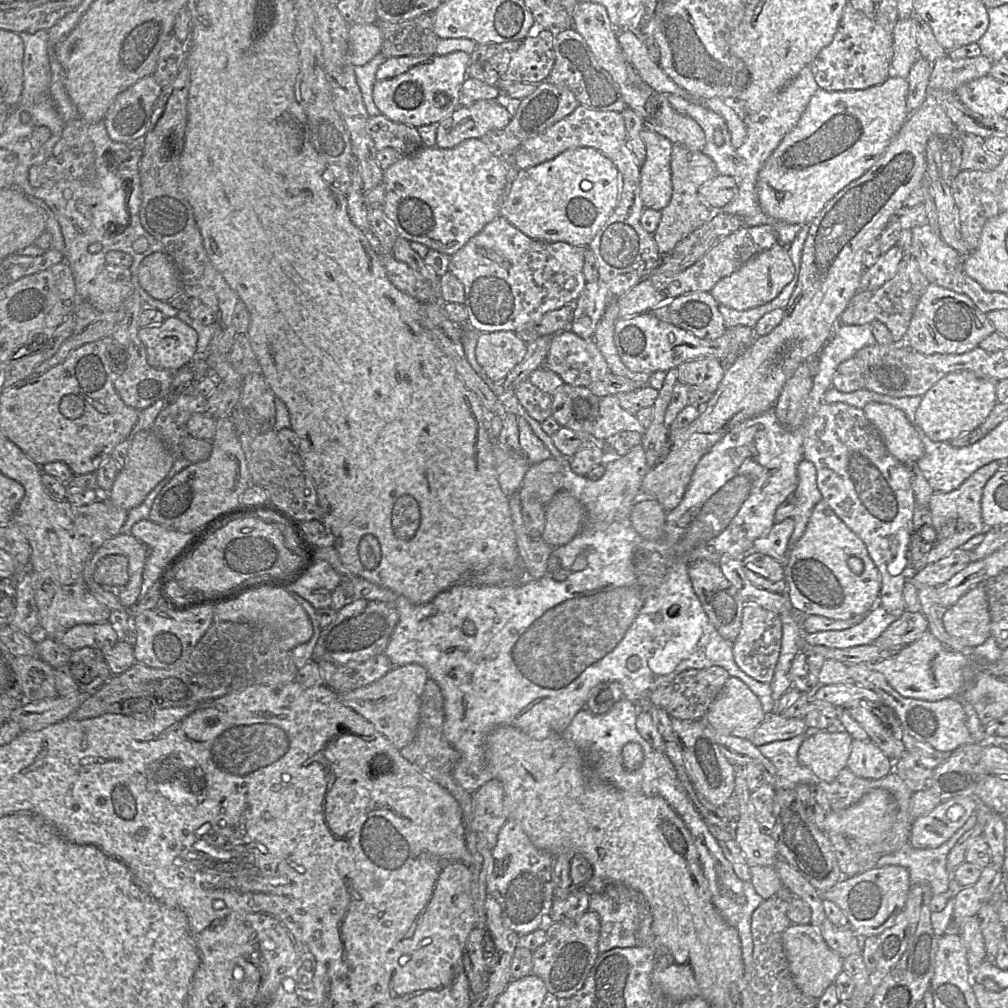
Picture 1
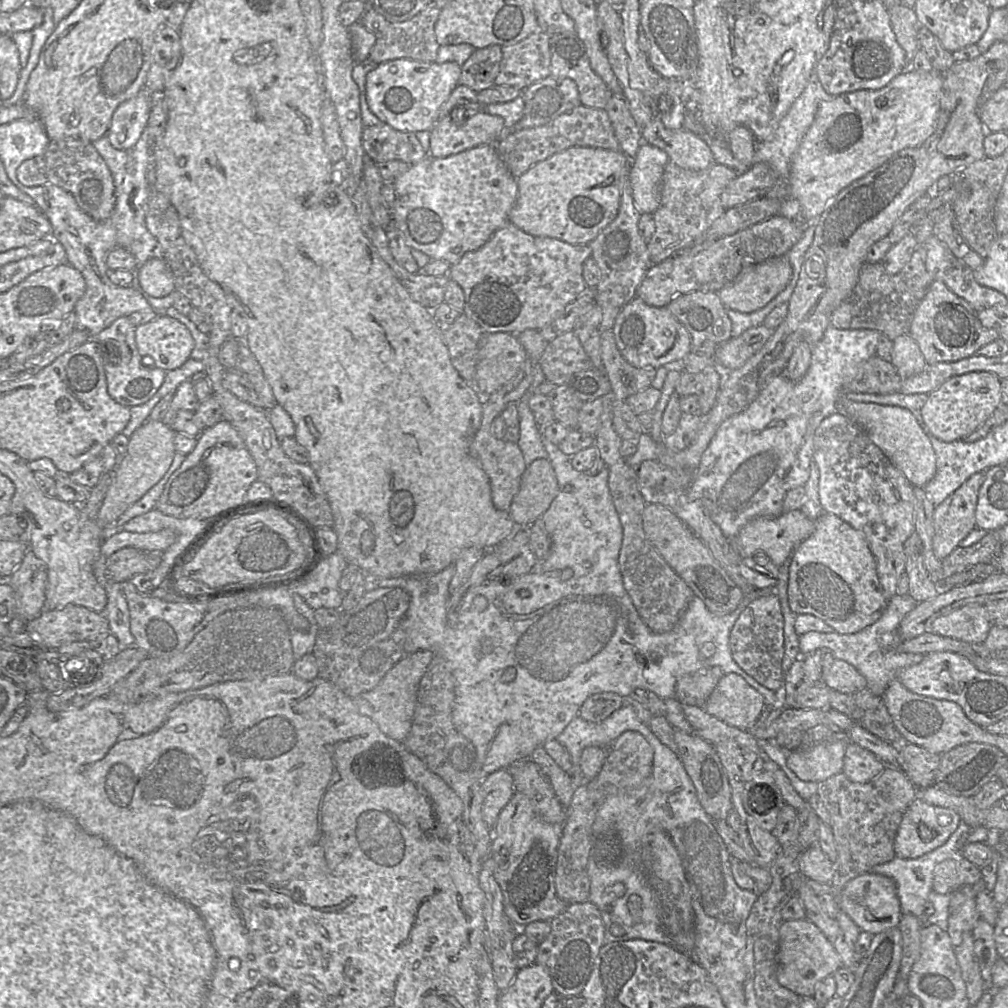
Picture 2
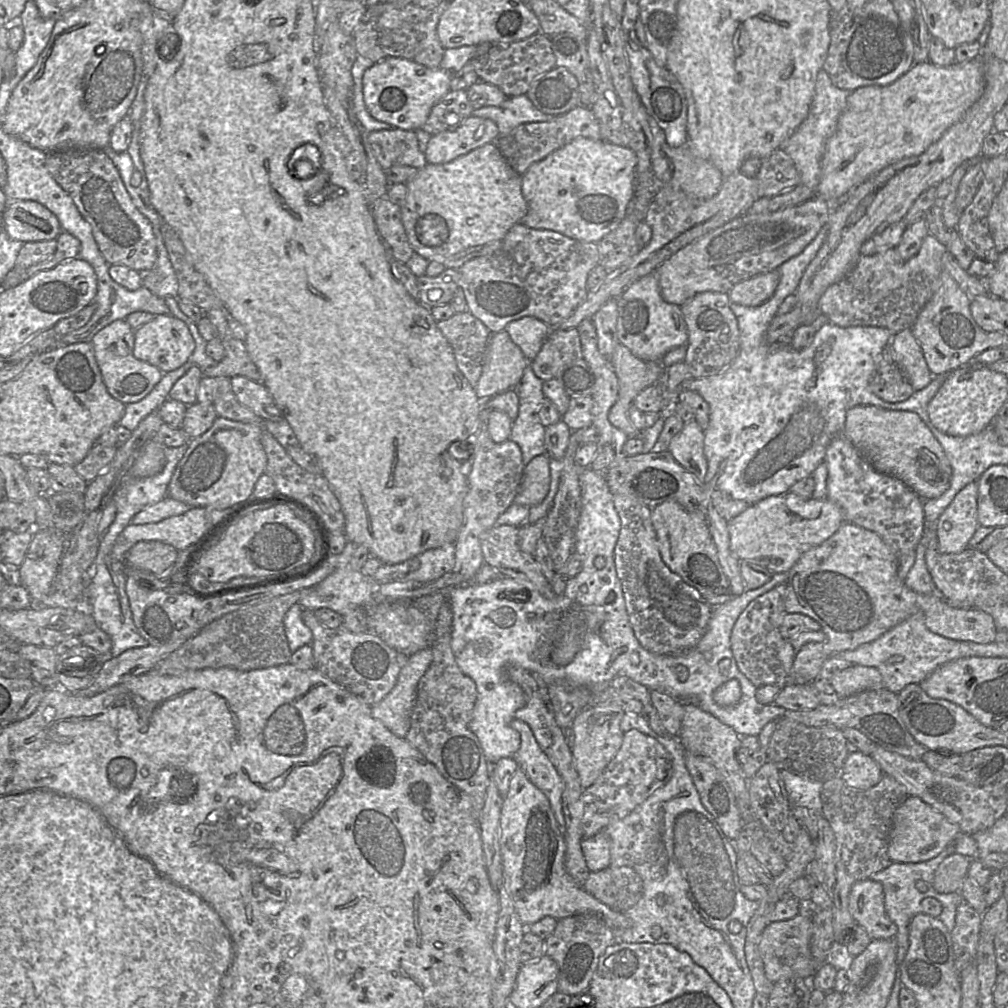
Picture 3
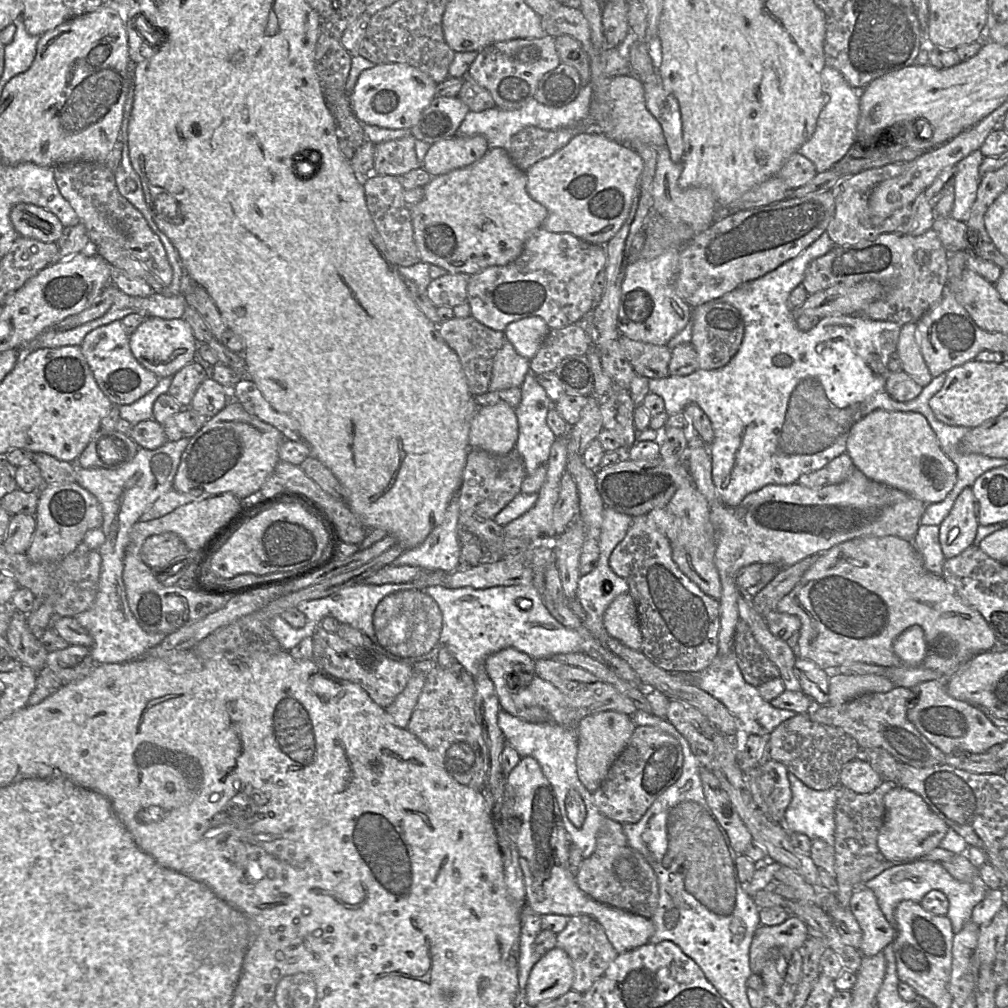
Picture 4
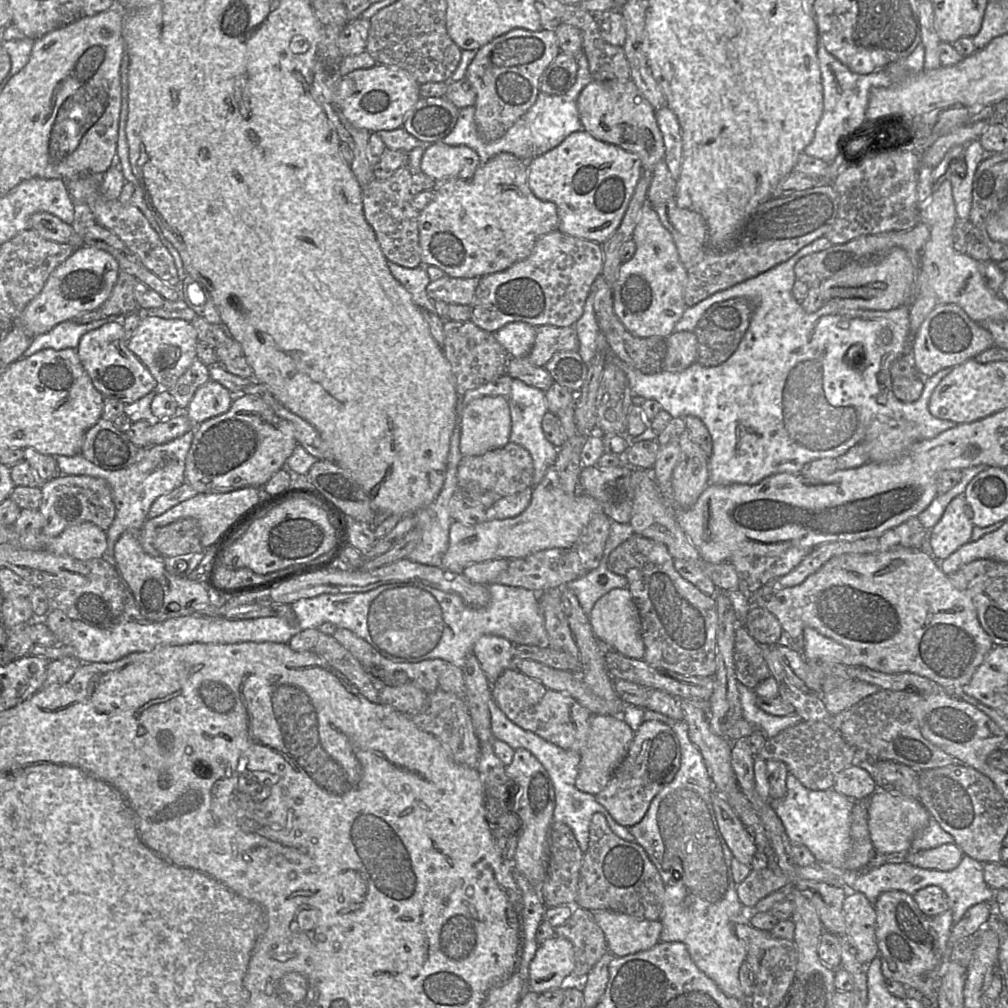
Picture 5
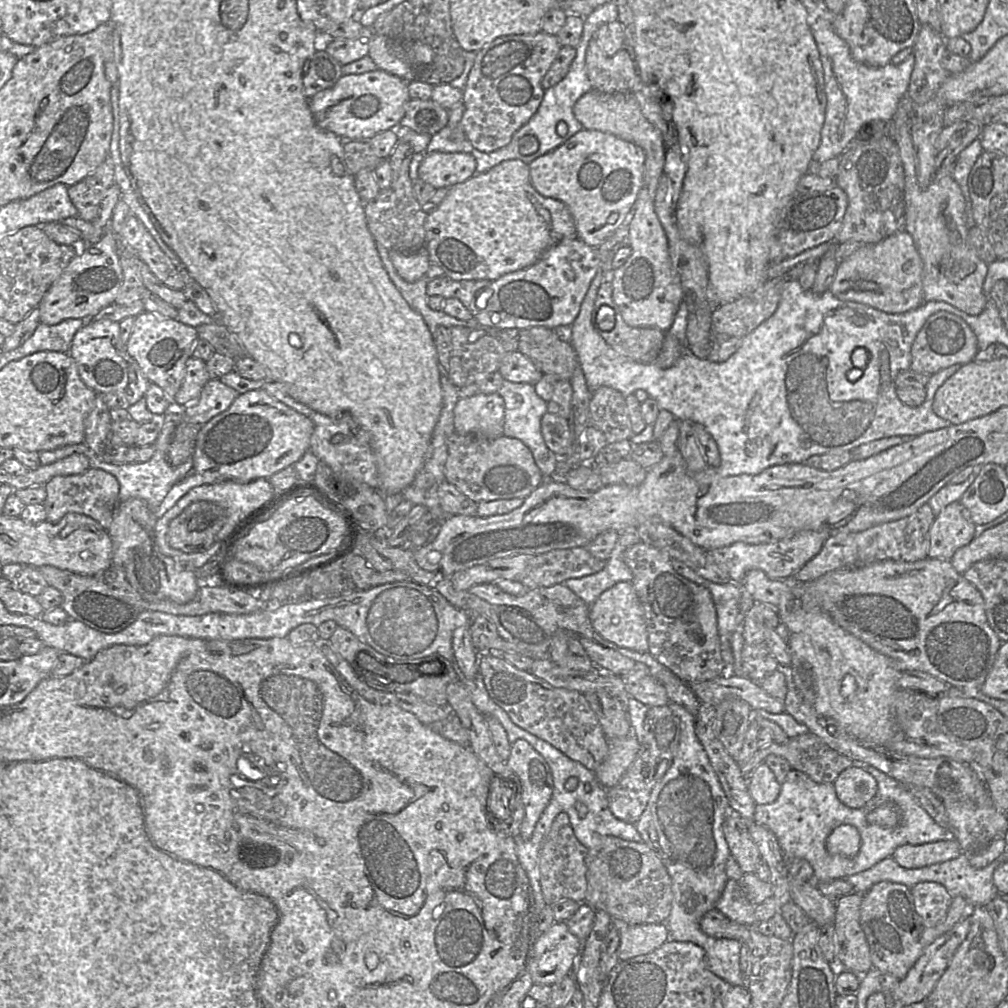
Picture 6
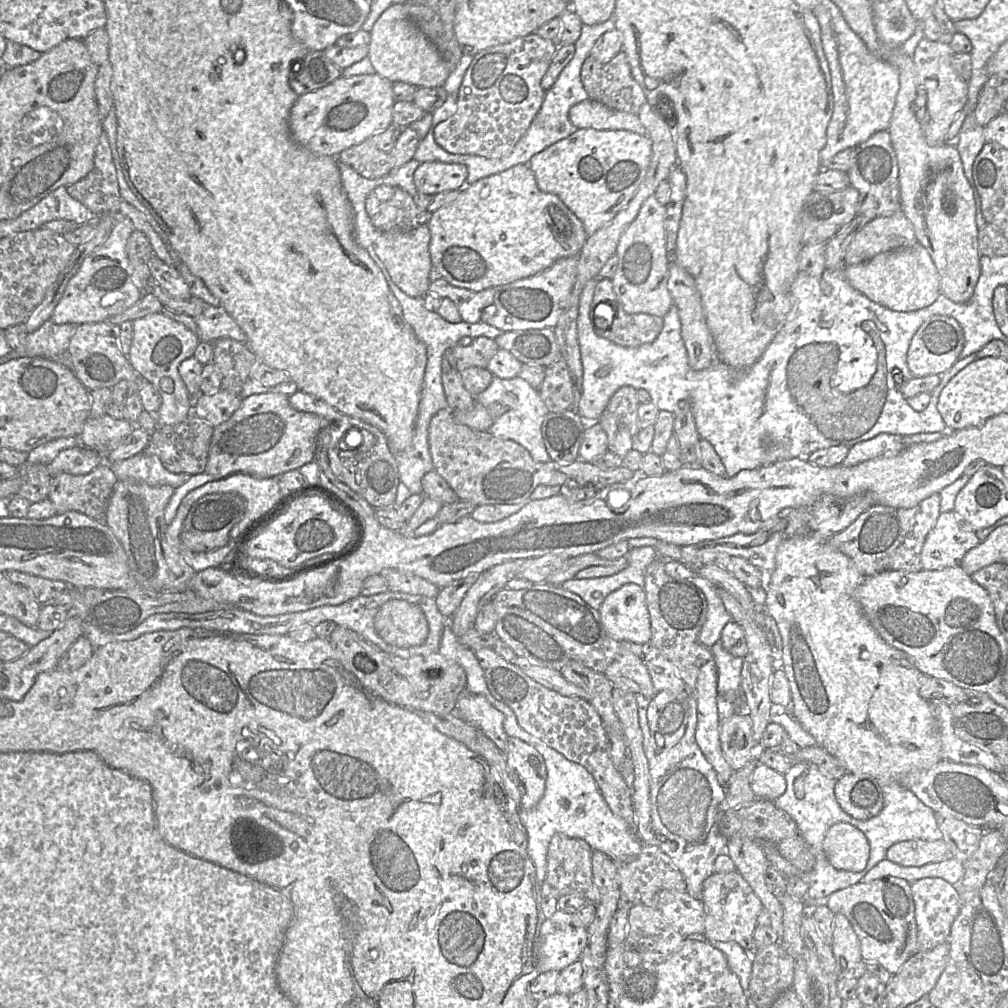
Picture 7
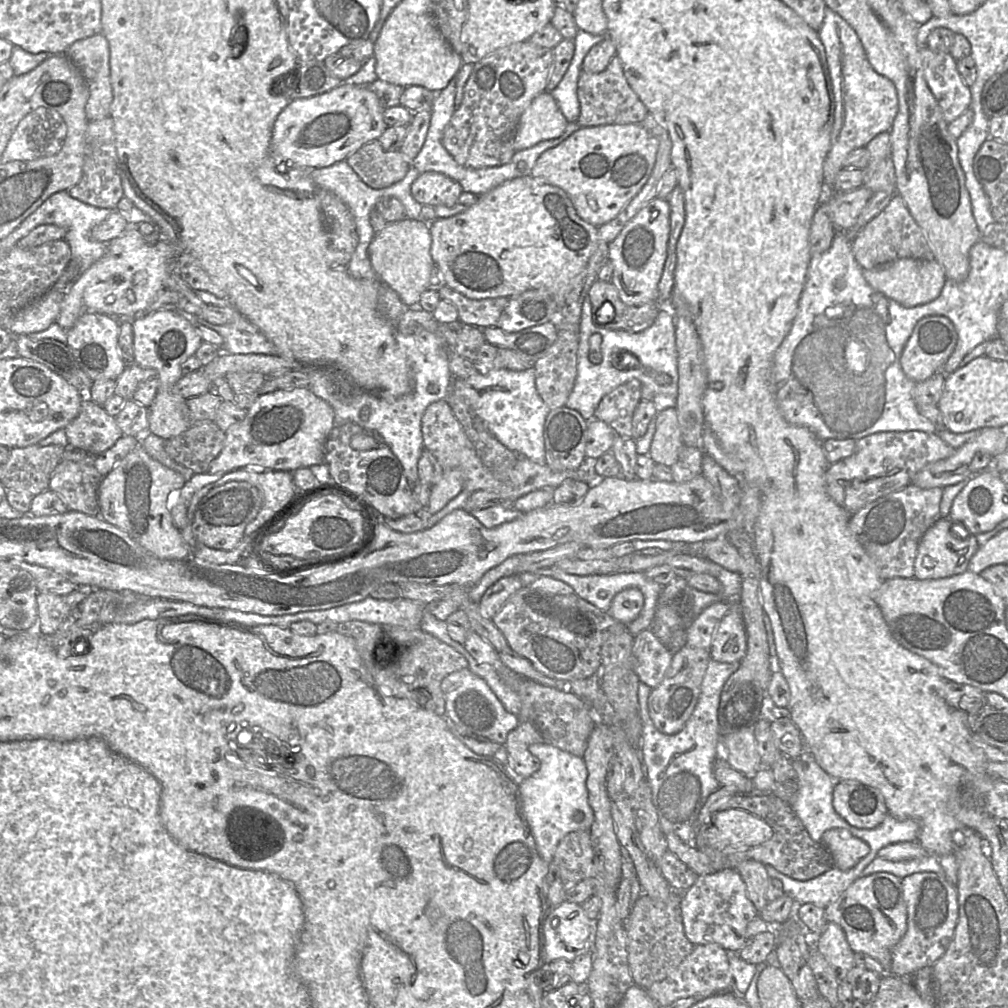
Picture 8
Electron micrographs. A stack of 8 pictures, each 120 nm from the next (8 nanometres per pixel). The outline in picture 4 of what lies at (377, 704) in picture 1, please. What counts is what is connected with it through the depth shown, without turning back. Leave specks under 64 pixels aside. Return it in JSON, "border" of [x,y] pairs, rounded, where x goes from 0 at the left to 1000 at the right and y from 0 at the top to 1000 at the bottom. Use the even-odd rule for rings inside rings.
{"border":[[[411,666],[402,683],[394,689],[391,695],[382,702],[388,716],[397,722],[403,722],[409,705],[420,683],[424,669]]]}

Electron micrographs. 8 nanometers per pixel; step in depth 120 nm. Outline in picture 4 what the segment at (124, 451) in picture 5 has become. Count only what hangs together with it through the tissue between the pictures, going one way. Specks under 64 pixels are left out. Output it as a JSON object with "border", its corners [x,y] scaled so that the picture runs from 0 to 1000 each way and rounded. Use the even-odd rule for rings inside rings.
{"border":[[[99,425],[91,434],[75,459],[81,464],[116,465],[128,459],[138,442],[124,430]]]}

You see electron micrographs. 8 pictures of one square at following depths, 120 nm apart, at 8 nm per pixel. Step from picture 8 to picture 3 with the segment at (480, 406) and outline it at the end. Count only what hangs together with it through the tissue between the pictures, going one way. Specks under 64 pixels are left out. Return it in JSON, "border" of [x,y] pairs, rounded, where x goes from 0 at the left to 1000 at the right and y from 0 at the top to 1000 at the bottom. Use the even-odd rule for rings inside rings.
{"border":[[[525,359],[517,379],[509,385],[515,392],[515,409],[509,419],[506,436],[517,444],[521,462],[530,453],[542,450],[542,424],[536,417],[536,407],[541,396],[539,379],[532,373]]]}

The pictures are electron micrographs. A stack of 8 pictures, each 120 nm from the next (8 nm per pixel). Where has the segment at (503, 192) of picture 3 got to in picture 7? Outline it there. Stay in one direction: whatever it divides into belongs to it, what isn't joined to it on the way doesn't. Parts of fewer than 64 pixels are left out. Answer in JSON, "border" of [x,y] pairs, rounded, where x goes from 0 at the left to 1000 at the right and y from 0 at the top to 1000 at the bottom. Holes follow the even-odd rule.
{"border":[[[524,163],[462,183],[452,198],[427,211],[427,253],[430,265],[446,282],[475,290],[530,274],[557,256],[573,254],[583,233],[576,218],[551,192],[535,188]]]}

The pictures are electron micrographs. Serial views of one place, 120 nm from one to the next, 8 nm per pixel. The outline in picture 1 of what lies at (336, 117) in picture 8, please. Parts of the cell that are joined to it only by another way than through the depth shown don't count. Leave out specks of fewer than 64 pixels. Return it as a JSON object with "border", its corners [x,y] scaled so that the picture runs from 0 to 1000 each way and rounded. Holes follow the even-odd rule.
{"border":[[[451,51],[443,55],[385,58],[376,66],[370,84],[370,100],[385,118],[415,127],[436,122],[455,105],[455,92],[463,77],[466,55]]]}

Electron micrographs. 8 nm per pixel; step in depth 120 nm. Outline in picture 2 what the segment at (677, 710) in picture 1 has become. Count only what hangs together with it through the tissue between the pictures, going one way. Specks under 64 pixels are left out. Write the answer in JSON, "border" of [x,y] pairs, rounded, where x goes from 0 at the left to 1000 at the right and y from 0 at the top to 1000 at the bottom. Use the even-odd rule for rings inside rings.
{"border":[[[712,661],[680,669],[671,677],[670,693],[679,699],[698,702],[717,671],[718,668]]]}

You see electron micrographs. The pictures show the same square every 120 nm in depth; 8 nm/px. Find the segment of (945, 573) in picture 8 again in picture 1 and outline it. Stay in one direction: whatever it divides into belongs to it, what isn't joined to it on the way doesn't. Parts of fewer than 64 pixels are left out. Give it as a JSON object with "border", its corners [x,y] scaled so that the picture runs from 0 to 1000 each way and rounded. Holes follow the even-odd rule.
{"border":[[[985,457],[967,467],[952,483],[940,488],[927,488],[921,499],[925,523],[929,534],[920,550],[911,557],[904,557],[900,563],[900,576],[908,567],[915,565],[922,560],[932,557],[943,547],[952,544],[961,535],[979,525],[974,516],[973,495],[975,485],[980,476],[994,463],[997,458]]]}

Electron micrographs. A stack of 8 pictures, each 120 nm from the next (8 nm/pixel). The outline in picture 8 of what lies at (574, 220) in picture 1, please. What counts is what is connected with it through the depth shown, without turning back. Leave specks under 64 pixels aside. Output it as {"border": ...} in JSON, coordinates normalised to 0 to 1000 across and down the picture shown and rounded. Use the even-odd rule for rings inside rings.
{"border":[[[605,123],[575,126],[555,144],[540,150],[533,158],[527,175],[559,188],[572,212],[595,225],[609,217],[643,180],[651,161],[653,139],[636,123]]]}

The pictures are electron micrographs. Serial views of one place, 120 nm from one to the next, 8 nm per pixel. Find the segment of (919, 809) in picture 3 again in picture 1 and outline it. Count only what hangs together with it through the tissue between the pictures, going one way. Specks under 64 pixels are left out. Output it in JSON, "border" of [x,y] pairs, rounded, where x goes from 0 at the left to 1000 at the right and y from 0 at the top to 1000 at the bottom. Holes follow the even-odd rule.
{"border":[[[967,791],[935,795],[920,809],[906,813],[901,836],[912,842],[932,840],[956,818],[968,801]]]}

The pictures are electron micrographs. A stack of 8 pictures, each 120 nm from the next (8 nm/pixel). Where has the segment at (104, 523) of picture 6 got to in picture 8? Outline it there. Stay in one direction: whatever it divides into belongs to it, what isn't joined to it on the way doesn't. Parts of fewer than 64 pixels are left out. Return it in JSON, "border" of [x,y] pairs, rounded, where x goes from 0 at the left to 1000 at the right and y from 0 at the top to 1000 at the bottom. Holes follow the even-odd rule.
{"border":[[[62,455],[50,475],[49,485],[55,488],[68,507],[98,512],[97,483],[102,472],[91,460]]]}

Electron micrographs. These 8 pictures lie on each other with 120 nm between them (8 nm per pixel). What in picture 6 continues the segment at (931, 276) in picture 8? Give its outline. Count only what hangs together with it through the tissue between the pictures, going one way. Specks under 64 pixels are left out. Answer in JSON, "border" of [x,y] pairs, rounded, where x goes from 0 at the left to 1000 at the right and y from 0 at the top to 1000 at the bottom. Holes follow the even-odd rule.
{"border":[[[893,229],[871,241],[855,242],[833,260],[822,288],[831,297],[858,302],[883,312],[896,311],[917,301],[915,269],[916,261],[905,234]]]}

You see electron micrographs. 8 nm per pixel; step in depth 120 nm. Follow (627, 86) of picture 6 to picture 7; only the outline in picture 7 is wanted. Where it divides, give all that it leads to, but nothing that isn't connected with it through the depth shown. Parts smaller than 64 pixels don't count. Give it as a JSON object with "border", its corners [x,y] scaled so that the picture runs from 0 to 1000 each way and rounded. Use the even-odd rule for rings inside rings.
{"border":[[[617,51],[601,63],[593,62],[585,55],[582,56],[576,66],[575,74],[583,97],[603,107],[616,111],[633,113],[636,105],[641,101],[637,87],[626,73],[622,55]]]}

